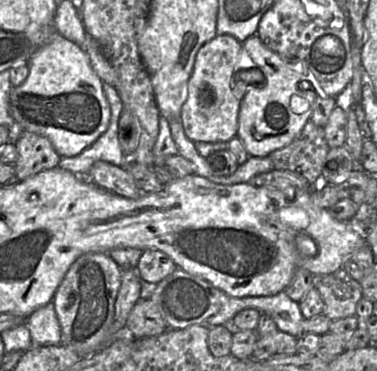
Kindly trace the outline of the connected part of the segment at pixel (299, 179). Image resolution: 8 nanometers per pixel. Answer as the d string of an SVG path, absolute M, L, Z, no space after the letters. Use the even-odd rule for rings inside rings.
M279 169L258 174L250 183L256 186L278 189L282 191L289 200L293 200L296 197L297 189L314 189L313 185L298 173Z

